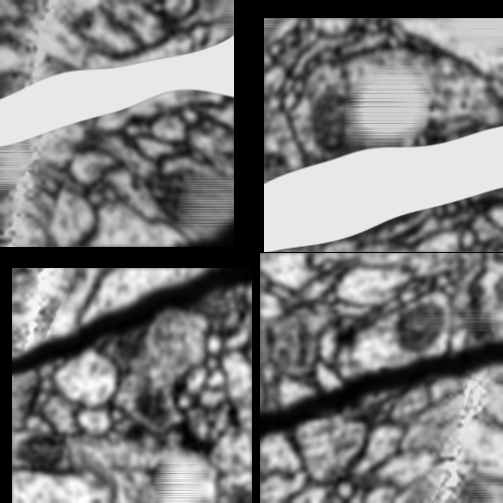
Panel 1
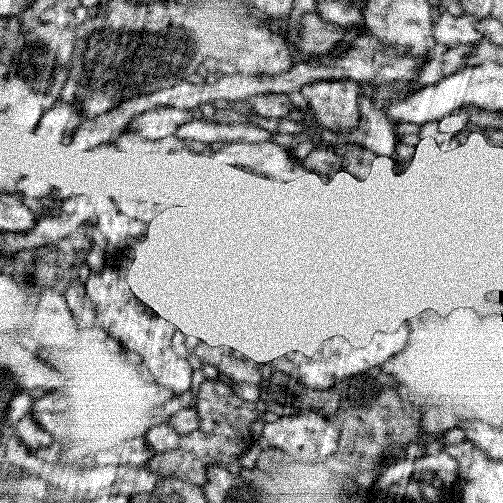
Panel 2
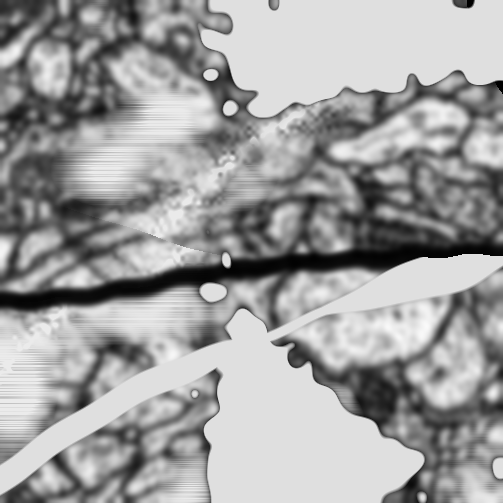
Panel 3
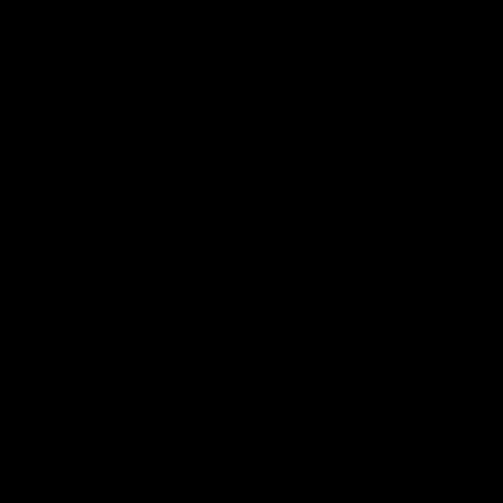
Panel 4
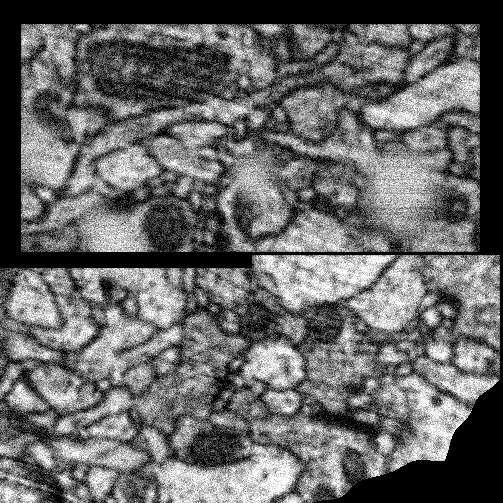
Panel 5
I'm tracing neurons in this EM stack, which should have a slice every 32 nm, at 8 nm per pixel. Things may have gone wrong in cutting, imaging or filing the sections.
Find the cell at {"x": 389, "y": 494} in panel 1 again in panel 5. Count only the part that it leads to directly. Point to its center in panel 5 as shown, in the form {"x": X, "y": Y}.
{"x": 100, "y": 482}

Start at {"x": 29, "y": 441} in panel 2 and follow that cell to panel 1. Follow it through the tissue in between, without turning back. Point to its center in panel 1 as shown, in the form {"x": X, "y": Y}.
{"x": 276, "y": 451}

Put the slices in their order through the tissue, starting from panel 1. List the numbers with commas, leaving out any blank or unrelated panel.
1, 3, 5, 2

